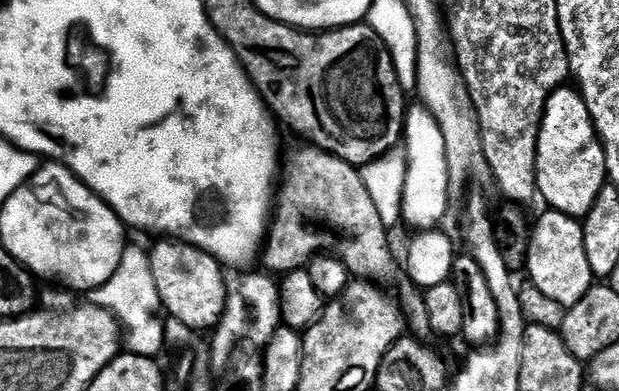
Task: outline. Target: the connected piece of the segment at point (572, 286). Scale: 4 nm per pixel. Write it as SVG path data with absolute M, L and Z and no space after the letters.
M548 210L544 217L535 222L531 233L526 259L526 272L532 275L531 283L544 295L558 303L571 306L594 286L592 266L586 252L584 226L577 217L567 216L564 212Z

